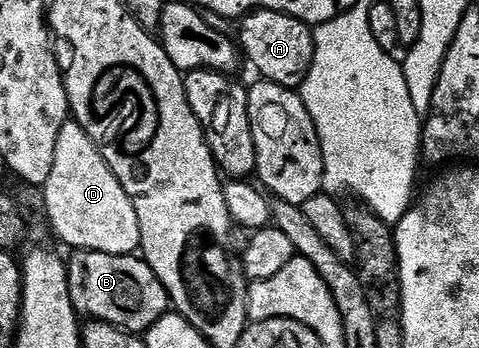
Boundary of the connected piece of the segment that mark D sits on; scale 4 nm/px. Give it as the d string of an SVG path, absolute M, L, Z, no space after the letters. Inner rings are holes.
M69 119L61 127L61 135L57 139L57 151L53 155L53 171L49 171L49 179L42 186L43 201L47 204L47 217L55 228L55 233L67 245L72 245L72 250L90 249L101 251L109 255L131 255L139 249L141 227L137 227L137 211L133 211L133 203L129 195L125 195L125 187L109 171L101 151L85 135L85 131L74 121Z

